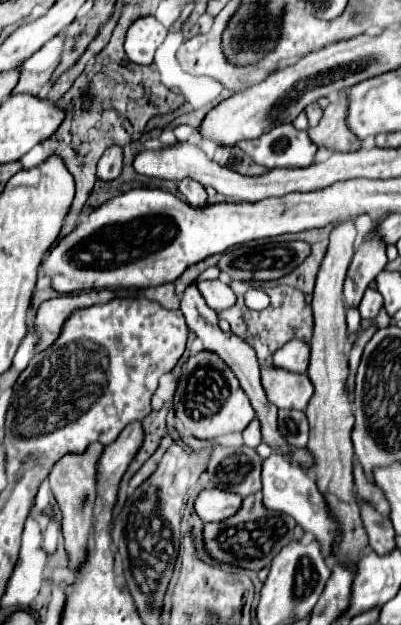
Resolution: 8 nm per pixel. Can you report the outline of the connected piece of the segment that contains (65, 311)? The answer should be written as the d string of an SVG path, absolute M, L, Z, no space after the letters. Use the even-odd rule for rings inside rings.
M99 289L99 291L89 291L89 293L79 293L79 295L61 295L57 299L49 299L41 303L37 317L35 317L35 327L39 335L39 345L37 351L49 349L57 337L61 335L61 329L65 321L71 317L71 313L99 305L99 303L109 303L117 299L119 295L111 289Z

